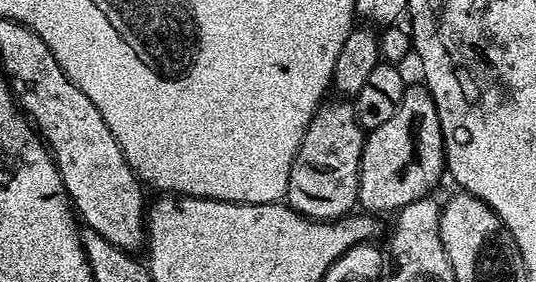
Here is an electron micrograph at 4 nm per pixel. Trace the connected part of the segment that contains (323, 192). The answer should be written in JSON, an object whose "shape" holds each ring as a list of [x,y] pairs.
{"shape":[[[335,100],[329,105],[328,102],[321,104],[312,116],[290,167],[286,204],[312,221],[338,221],[349,216],[358,205],[360,160],[366,130],[358,123],[351,100]]]}

